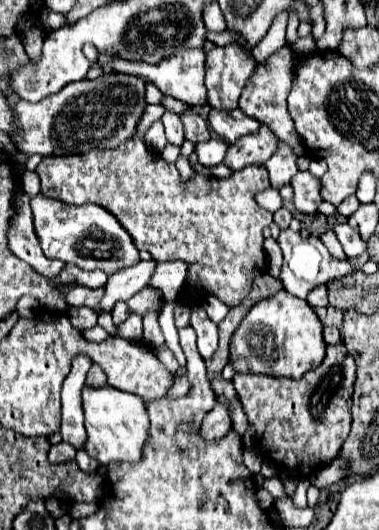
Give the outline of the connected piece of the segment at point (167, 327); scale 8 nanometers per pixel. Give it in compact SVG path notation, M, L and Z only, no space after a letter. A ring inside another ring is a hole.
M166 306L160 314L160 328L162 328L162 334L166 338L166 346L174 352L180 368L186 366L186 356L182 352L182 346L178 342L178 332L176 332L176 326L174 326L174 316L172 316L172 310Z

